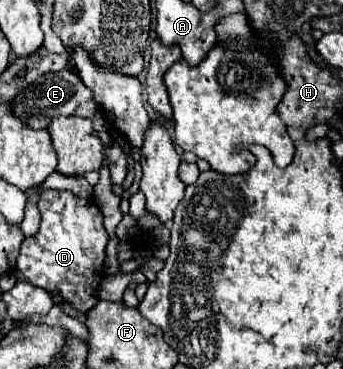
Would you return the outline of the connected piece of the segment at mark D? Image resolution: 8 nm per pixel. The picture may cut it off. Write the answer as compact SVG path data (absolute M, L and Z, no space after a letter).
M64 189L42 191L38 209L42 215L40 229L34 237L22 241L16 267L32 285L58 291L64 301L86 311L98 301L98 283L106 257L108 233L102 225L102 213L90 199L82 199Z

